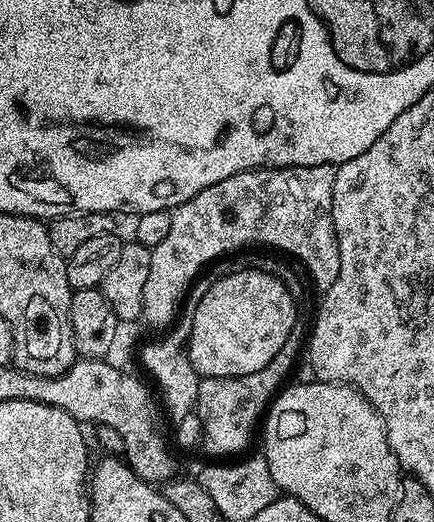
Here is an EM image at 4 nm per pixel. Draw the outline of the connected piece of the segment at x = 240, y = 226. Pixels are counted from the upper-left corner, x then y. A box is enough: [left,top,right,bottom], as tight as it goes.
[143,166,341,327]

